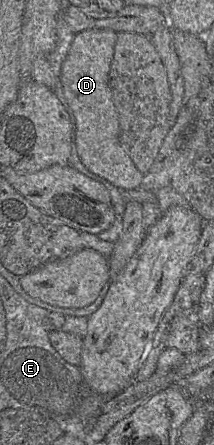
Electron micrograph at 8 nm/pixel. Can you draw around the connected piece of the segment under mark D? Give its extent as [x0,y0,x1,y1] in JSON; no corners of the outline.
[61,29,144,190]

